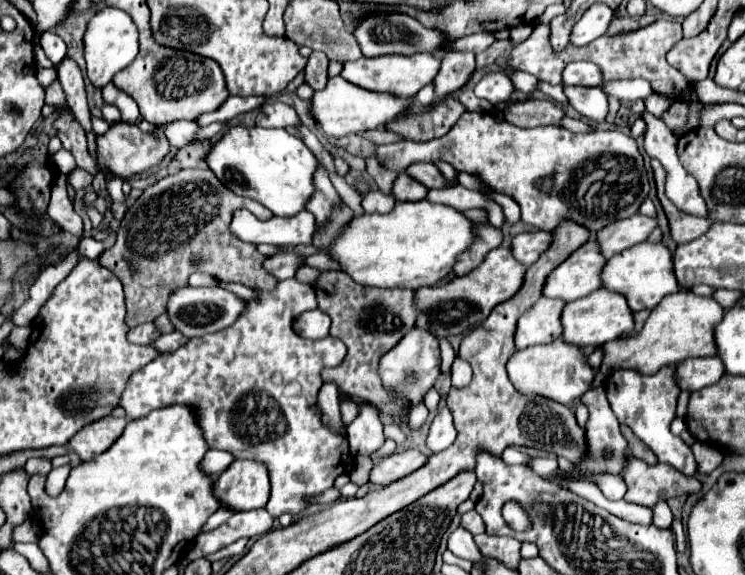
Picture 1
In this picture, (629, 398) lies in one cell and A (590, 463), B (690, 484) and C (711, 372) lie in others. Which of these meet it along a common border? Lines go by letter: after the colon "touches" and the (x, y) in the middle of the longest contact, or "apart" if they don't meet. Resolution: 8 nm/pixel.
A: touches (610, 405)
B: touches (675, 468)
C: touches (676, 379)

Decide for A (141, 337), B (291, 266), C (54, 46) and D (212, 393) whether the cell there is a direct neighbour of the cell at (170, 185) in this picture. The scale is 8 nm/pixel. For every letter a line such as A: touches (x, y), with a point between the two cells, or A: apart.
A: touches (142, 323)
B: touches (268, 271)
C: apart
D: touches (269, 290)

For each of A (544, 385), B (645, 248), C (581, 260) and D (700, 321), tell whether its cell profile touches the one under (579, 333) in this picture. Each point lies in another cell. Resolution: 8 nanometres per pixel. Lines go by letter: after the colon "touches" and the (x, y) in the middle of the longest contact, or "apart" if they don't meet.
A: touches (570, 342)
B: touches (620, 294)
C: touches (584, 296)
D: touches (617, 338)

